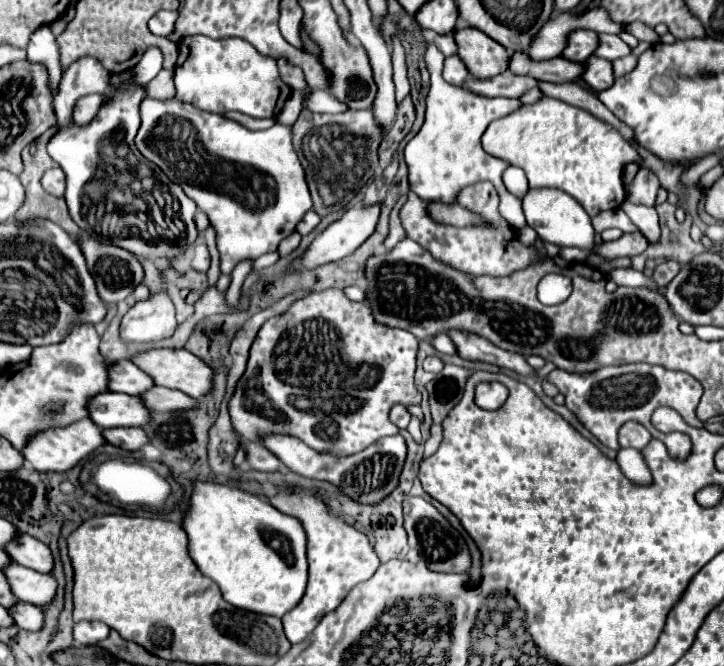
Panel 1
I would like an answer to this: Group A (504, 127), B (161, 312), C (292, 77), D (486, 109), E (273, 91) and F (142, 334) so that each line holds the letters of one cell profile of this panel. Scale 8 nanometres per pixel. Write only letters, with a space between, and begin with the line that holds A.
A
B F
C
D
E

